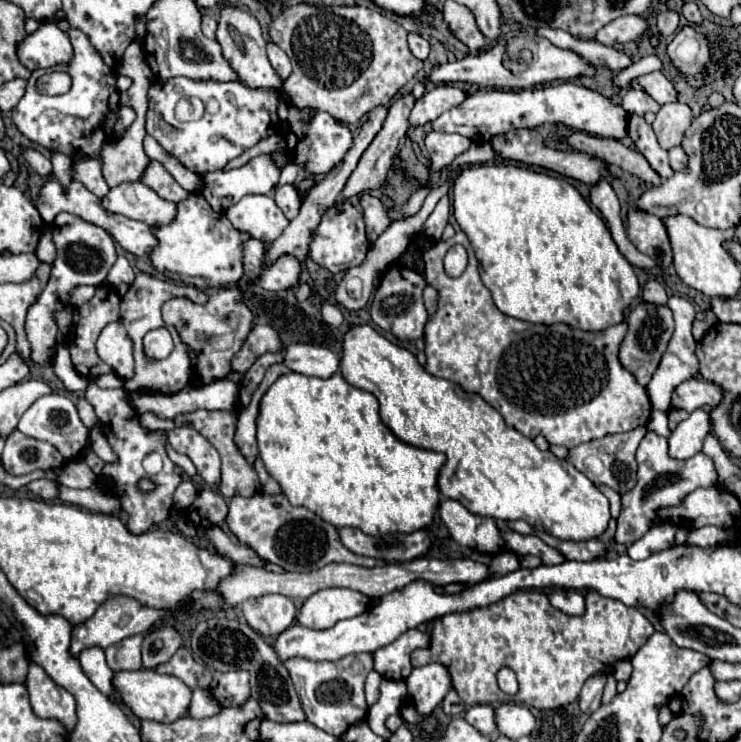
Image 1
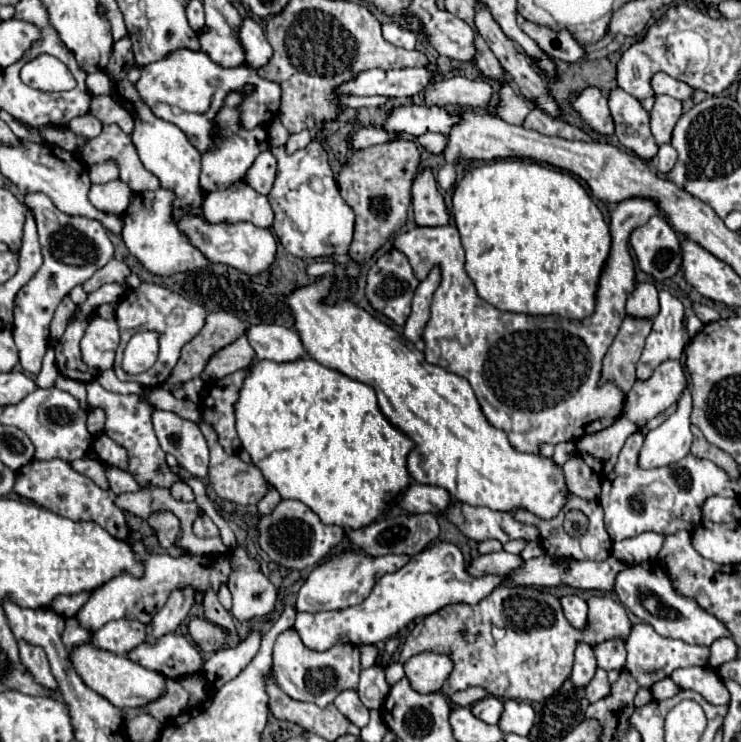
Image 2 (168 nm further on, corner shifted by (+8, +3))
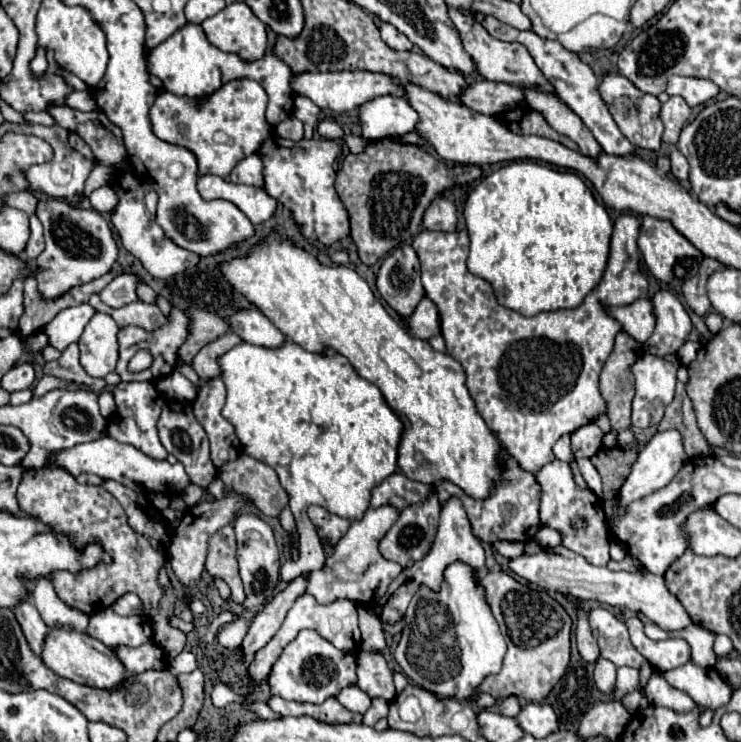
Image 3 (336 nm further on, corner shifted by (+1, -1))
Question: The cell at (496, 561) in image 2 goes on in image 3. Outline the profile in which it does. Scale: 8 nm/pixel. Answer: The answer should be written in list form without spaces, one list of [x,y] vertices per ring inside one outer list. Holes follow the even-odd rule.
[[[556,546],[556,548],[544,548],[540,554],[534,554],[534,556],[522,554],[522,556],[510,558],[508,570],[514,576],[520,576],[526,582],[532,582],[548,592],[574,596],[582,602],[594,600],[600,604],[626,606],[632,612],[642,612],[648,620],[652,620],[654,624],[658,624],[662,630],[668,630],[668,632],[682,630],[692,624],[692,618],[688,616],[684,606],[666,588],[664,578],[648,572],[646,568],[640,568],[636,572],[610,572],[604,566],[590,566],[580,554],[574,554],[564,546]]]

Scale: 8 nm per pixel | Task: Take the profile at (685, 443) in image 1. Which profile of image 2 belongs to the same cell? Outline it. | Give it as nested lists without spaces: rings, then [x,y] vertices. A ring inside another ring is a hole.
[[[685,390],[677,402],[677,410],[655,430],[645,434],[645,442],[639,450],[639,468],[651,470],[673,464],[689,454],[693,440],[691,434],[691,392]]]

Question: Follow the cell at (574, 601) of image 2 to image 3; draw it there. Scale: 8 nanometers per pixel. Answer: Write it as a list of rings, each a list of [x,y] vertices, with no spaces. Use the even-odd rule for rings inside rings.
[[[592,608],[588,612],[588,622],[592,628],[592,634],[600,646],[600,656],[610,660],[614,666],[630,666],[640,668],[646,658],[634,648],[630,642],[630,634],[624,622],[614,618],[604,608]]]

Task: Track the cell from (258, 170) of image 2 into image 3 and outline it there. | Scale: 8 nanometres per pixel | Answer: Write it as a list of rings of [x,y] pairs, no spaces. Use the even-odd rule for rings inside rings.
[[[252,154],[250,158],[244,158],[232,172],[234,184],[250,184],[264,188],[264,162],[258,154]]]

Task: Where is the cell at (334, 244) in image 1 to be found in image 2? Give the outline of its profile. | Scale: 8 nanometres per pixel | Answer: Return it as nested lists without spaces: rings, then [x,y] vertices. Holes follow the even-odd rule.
[[[313,140],[293,154],[287,154],[285,146],[273,146],[271,154],[277,158],[277,176],[267,200],[275,212],[275,234],[285,250],[299,258],[329,258],[335,254],[347,254],[353,238],[355,214],[337,190],[323,144]]]

